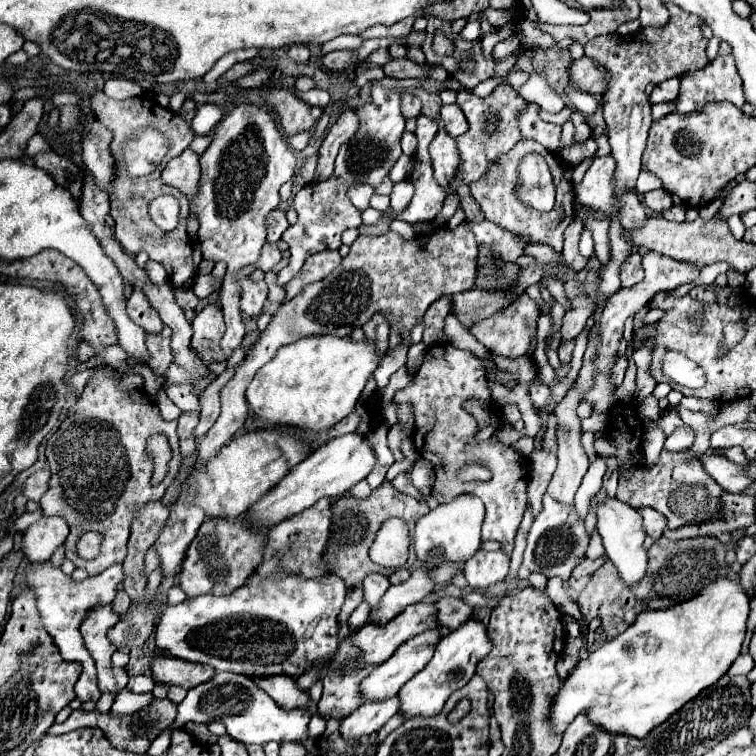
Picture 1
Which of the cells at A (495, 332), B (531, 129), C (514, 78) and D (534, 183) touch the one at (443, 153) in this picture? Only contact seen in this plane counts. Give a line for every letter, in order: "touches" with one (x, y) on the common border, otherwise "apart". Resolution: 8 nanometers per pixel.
A: apart
B: apart
C: apart
D: apart

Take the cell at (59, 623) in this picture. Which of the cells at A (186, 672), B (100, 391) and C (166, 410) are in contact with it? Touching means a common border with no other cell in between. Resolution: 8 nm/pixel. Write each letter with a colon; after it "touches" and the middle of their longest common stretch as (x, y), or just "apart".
A: apart
B: touches (105, 568)
C: apart

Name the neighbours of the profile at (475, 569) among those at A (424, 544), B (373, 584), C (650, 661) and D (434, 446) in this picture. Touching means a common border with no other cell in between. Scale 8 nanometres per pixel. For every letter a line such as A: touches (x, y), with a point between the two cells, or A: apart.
A: touches (472, 555)
B: apart
C: apart
D: touches (505, 552)

